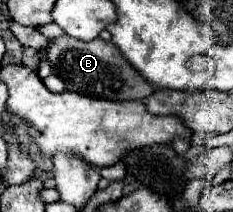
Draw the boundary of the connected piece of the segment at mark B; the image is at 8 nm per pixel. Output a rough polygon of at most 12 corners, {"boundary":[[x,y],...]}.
{"boundary":[[52,38],[46,58],[70,92],[142,100],[154,92],[112,42]]}

